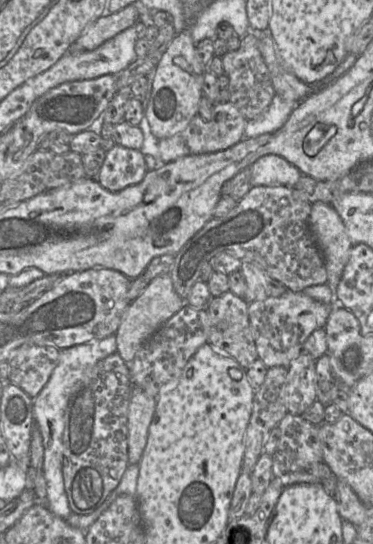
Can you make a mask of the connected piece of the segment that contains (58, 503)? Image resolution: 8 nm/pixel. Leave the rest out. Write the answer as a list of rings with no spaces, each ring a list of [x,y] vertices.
[[[110,335],[100,340],[61,349],[57,366],[48,382],[34,400],[34,422],[39,428],[44,448],[43,475],[47,483],[48,509],[55,515],[67,520],[72,513],[64,486],[64,441],[66,407],[75,385],[98,361],[117,352],[116,336]]]

